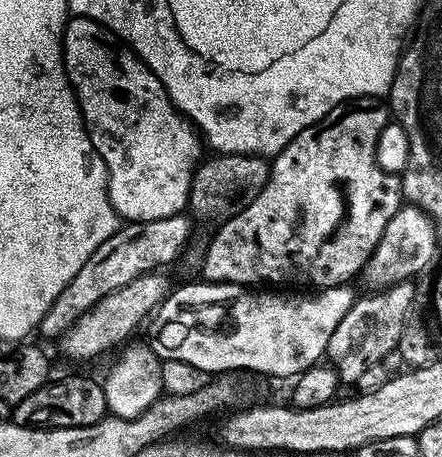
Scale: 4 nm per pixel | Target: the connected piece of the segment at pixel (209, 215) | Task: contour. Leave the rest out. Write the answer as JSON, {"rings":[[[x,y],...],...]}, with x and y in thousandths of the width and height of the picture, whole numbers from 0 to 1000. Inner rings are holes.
{"rings":[[[498,335],[480,341],[452,359],[439,372],[437,394],[428,407],[425,451],[437,453],[439,473],[457,470],[464,479],[491,479],[516,473],[529,457],[557,453],[604,405],[609,394],[609,368],[613,363],[606,346],[586,339],[505,339]]]}

